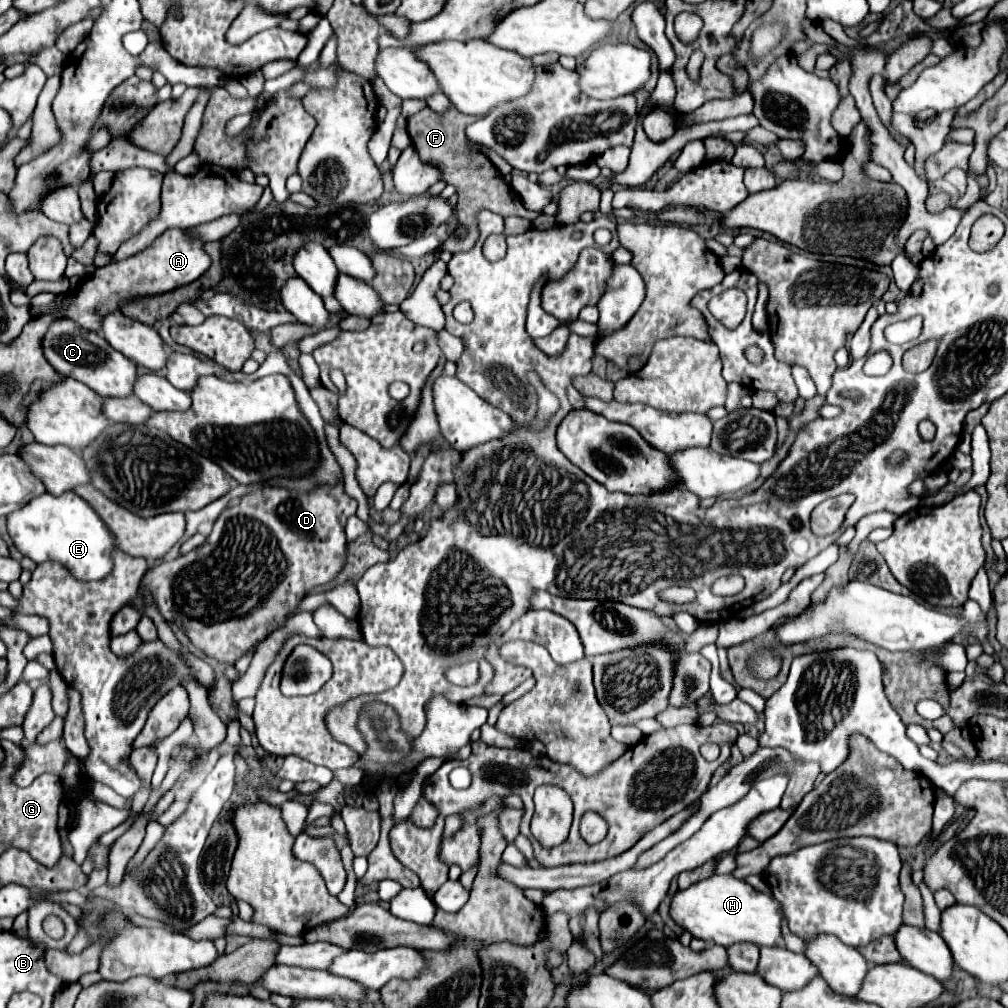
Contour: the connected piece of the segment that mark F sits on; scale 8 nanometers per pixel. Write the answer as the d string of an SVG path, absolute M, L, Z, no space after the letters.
M425 108L421 112L417 112L415 116L407 118L407 132L411 136L411 142L415 146L415 150L419 152L421 160L439 168L443 172L443 180L447 184L453 184L457 190L457 206L455 206L455 216L459 226L463 226L467 230L467 234L463 238L459 238L455 232L443 242L443 250L449 252L459 252L459 250L469 250L473 248L475 240L477 240L477 228L475 228L475 212L481 208L489 208L495 214L501 214L503 218L507 216L521 216L527 220L535 220L539 216L539 212L531 212L523 206L523 202L519 200L519 194L505 182L505 178L501 176L501 172L493 166L493 162L479 152L473 152L467 146L467 136L465 136L465 126L471 124L473 120L477 120L475 116L465 116L457 110L449 112L449 114L435 114L431 108Z

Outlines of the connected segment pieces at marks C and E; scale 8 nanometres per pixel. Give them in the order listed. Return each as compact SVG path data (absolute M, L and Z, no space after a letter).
M55 320L43 340L43 350L49 364L57 372L87 384L103 398L123 398L133 394L133 386L137 380L137 366L121 352L111 348L111 344L103 340L101 332L89 332L79 324L75 324L73 320Z
M75 492L63 496L41 494L25 504L25 508L11 512L11 516L7 516L7 528L15 546L37 564L59 562L81 582L101 580L111 574L111 556L117 550L115 536L97 512Z

